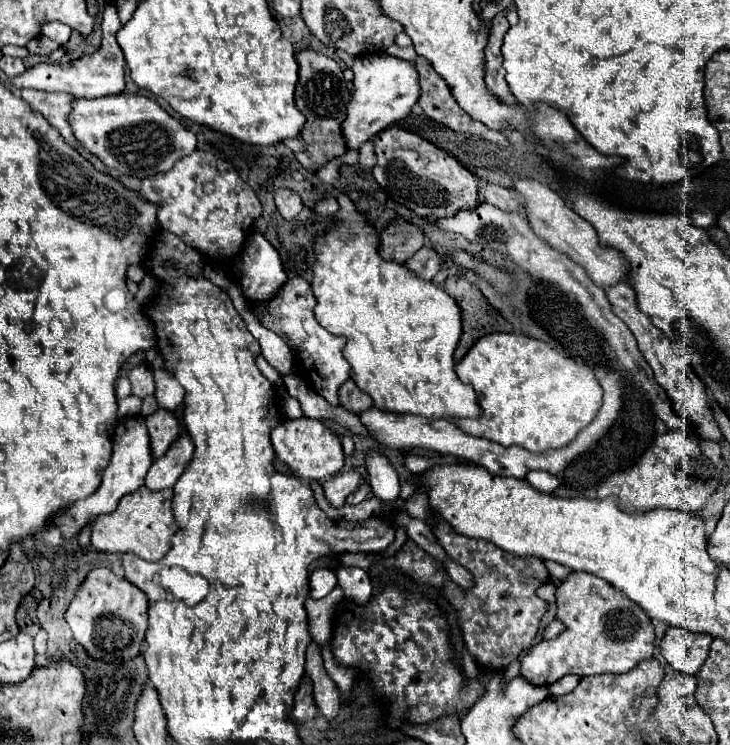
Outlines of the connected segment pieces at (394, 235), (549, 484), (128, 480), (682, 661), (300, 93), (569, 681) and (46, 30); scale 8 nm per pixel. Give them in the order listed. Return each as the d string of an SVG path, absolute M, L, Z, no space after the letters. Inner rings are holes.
M396 218L384 228L384 232L380 236L378 254L384 260L404 264L406 258L410 258L422 246L424 246L422 230L418 226L406 222L406 220Z
M542 470L530 472L530 474L526 476L526 480L528 480L534 488L538 488L540 492L554 492L554 490L556 490L556 486L560 484L556 476L546 474L546 472L542 472Z
M136 416L136 418L122 420L120 428L118 428L118 438L114 440L112 460L102 474L100 488L90 498L84 498L80 502L76 502L74 506L70 506L70 510L62 510L62 514L58 514L58 518L54 518L54 526L60 528L60 532L66 540L78 536L78 532L84 524L88 524L90 520L94 520L100 514L114 512L122 496L132 494L140 486L144 486L144 478L146 478L152 462L154 462L154 456L152 456L152 450L150 450L150 436L148 436L148 428L146 428L144 418Z
M668 626L660 648L668 664L684 674L696 674L708 656L712 638L708 634L690 634L678 626Z
M306 48L298 52L298 64L300 80L296 84L296 106L306 116L306 126L300 136L306 140L308 154L296 154L296 158L306 170L316 172L326 162L344 156L348 150L346 140L342 136L342 122L346 118L346 104L352 100L352 90L344 82L342 68L338 66L338 62L326 54Z
M564 676L564 678L560 678L558 682L552 682L552 684L548 686L548 690L550 690L552 694L566 694L566 692L572 692L572 690L578 686L580 680L582 680L580 676Z
M48 22L48 24L42 28L42 36L48 36L50 40L58 42L60 46L70 40L70 34L72 34L72 28L66 26L66 24L60 24L60 22Z

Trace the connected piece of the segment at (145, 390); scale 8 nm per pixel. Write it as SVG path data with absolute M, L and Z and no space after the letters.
M136 366L128 378L132 382L134 396L144 398L148 394L154 394L154 378L152 378L152 370L148 366Z

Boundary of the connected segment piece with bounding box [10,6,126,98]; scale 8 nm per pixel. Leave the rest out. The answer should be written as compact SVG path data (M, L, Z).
M106 6L104 10L104 20L102 20L102 46L96 54L92 56L82 56L78 60L70 62L40 62L32 68L28 68L24 74L16 76L10 80L10 86L24 90L24 88L34 88L34 90L44 90L44 92L68 92L74 98L98 98L98 96L110 96L118 94L124 90L124 54L116 42L116 32L122 28L120 18L116 14L114 6Z

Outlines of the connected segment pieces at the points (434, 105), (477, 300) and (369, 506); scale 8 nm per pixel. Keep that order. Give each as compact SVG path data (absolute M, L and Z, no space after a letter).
M416 58L418 74L420 74L420 86L422 94L418 104L422 106L424 114L432 118L434 122L440 122L454 132L468 132L468 134L486 134L488 126L470 118L470 114L462 112L458 102L454 100L454 94L450 94L450 86L446 80L438 78L438 72L434 72L432 64L426 62L426 58Z
M448 276L442 286L460 306L462 310L462 336L460 344L454 352L454 360L458 362L478 338L492 332L512 332L510 324L486 302L480 290L470 284L466 278Z
M311 480L310 486L314 492L316 503L332 520L360 521L368 519L375 514L378 515L382 511L382 503L375 496L355 506L346 504L341 508L333 508L326 500L322 485L318 481Z

